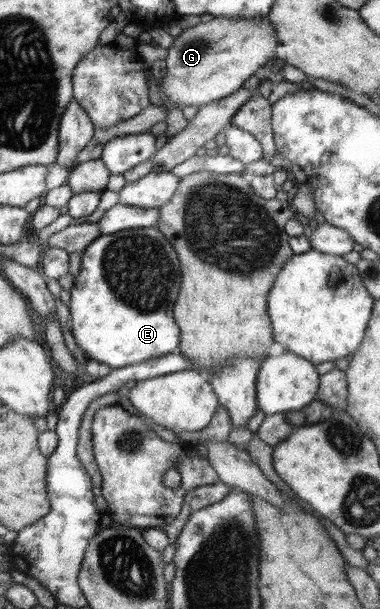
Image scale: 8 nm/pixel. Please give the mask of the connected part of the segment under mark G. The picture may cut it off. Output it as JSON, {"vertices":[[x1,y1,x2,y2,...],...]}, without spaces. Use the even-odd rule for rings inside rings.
{"vertices":[[214,17,210,21,200,22,194,27,189,27,181,31,181,34,177,37,174,37,174,42,171,47,167,50,167,58,166,60,166,74,160,79,158,82,158,86,160,88,161,93,165,96,165,100,170,103,171,106,184,108,189,106,197,106,203,107,205,105,209,105,211,102,217,102,228,98,232,93,238,92,241,88,244,87,245,80,248,77,251,77,259,69,259,67,263,67,264,65,270,65,272,62,276,60,277,54,277,45,279,44,279,37,272,21,269,17,260,20,256,20,255,18,226,18,226,17]]}

